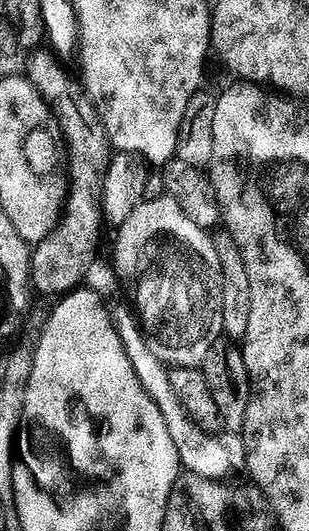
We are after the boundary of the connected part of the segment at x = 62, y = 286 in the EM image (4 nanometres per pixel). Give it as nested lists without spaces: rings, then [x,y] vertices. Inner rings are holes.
[[[38,47],[29,54],[30,62],[24,69],[25,76],[36,87],[36,91],[50,106],[53,120],[56,122],[57,132],[60,134],[61,144],[64,146],[64,172],[68,178],[66,200],[62,206],[62,216],[58,218],[52,230],[43,241],[33,246],[30,255],[30,285],[42,293],[65,295],[75,288],[85,278],[86,270],[95,264],[94,248],[98,245],[98,231],[104,227],[102,216],[102,180],[106,167],[110,162],[112,146],[106,140],[106,132],[94,104],[86,98],[79,78],[74,77],[57,61],[53,52],[45,53],[45,48]]]

